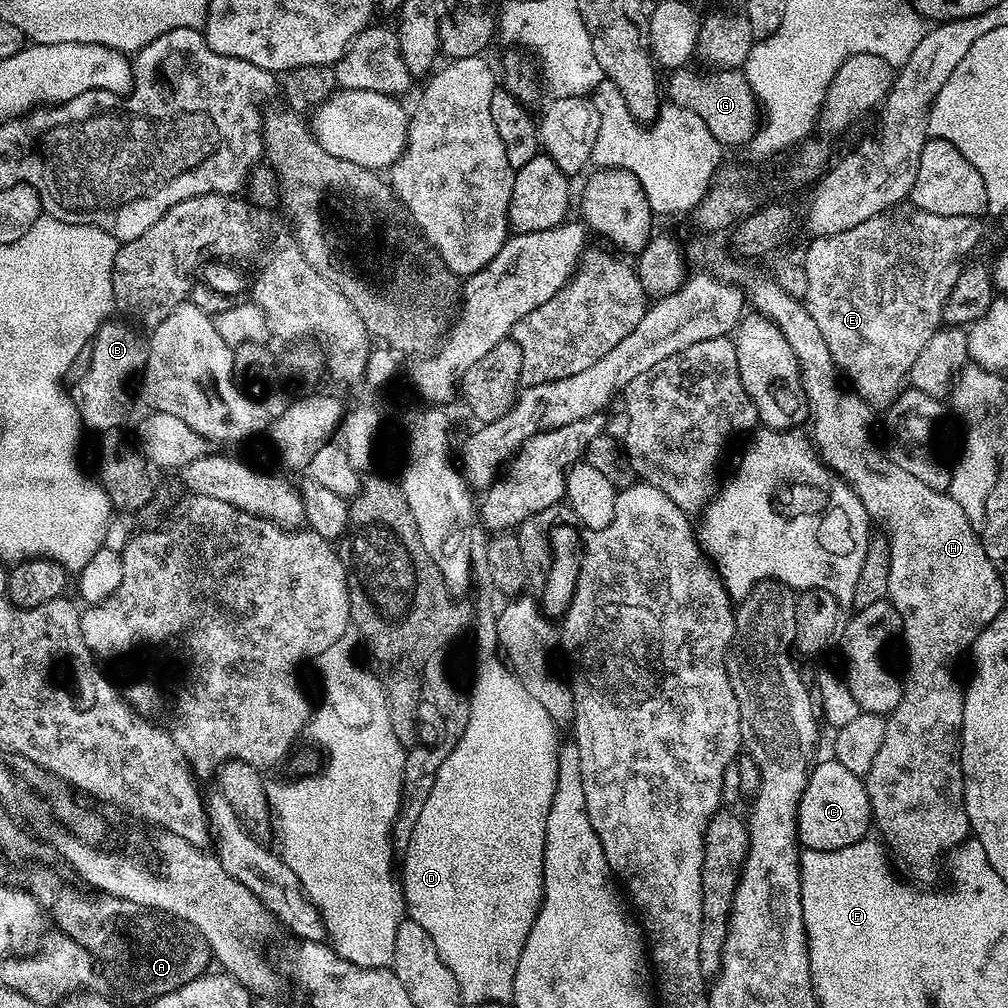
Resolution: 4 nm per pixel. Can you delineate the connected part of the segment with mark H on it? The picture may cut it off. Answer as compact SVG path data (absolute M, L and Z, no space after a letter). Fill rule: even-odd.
M752 276L748 280L747 295L759 315L770 318L790 342L790 350L800 363L802 390L806 390L808 412L812 416L810 439L820 457L837 476L848 481L858 494L869 517L880 519L885 528L890 550L890 586L887 599L898 610L904 644L908 647L908 673L903 673L904 693L902 702L887 717L886 738L882 750L874 758L866 777L868 797L872 803L872 818L875 831L880 831L883 843L897 865L901 864L917 885L928 886L936 876L936 867L953 848L969 839L968 815L964 809L964 775L960 769L960 735L964 713L965 681L960 680L960 659L976 642L976 635L1005 608L1006 586L1000 581L994 562L984 549L981 533L971 525L962 507L958 506L948 492L930 490L914 478L914 474L902 470L898 462L876 445L872 437L873 405L863 400L845 381L832 360L830 350L818 330L814 318L810 318L803 300L790 298L782 290L779 279L768 276Z

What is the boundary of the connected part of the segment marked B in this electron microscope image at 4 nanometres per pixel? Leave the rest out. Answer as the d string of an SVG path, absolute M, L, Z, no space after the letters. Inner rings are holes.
M109 318L100 324L99 330L90 341L88 355L88 368L71 387L70 395L79 410L81 423L88 429L94 429L94 432L108 431L114 428L120 428L123 421L130 412L130 392L125 381L134 373L136 375L143 371L146 364L146 358L149 357L148 339L135 325L122 318Z

